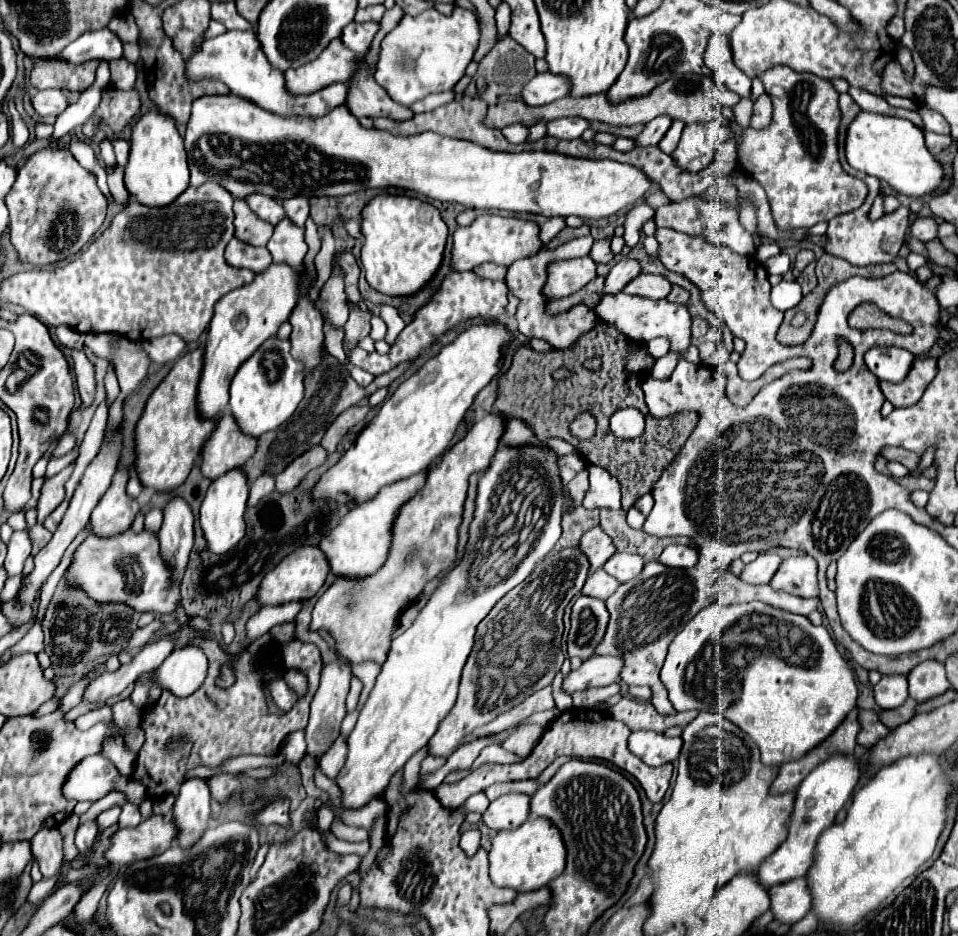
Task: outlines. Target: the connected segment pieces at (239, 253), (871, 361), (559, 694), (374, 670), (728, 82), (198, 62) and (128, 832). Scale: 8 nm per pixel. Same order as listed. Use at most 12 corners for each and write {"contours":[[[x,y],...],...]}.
{"contours":[[[233,238],[225,250],[229,266],[259,274],[271,264],[267,248]],[[875,346],[863,356],[879,380],[901,382],[909,372],[911,352]],[[555,674],[551,684],[556,707],[571,710],[572,697],[561,690],[563,674]],[[361,662],[353,666],[353,674],[363,682],[361,700],[362,710],[371,688],[375,686],[381,666],[377,662]],[[709,36],[703,62],[715,84],[749,96],[751,80],[733,66],[725,36]],[[255,30],[205,40],[189,78],[217,78],[271,114],[319,118],[347,84],[291,94]],[[173,818],[121,828],[105,852],[115,866],[163,854],[177,842]]]}

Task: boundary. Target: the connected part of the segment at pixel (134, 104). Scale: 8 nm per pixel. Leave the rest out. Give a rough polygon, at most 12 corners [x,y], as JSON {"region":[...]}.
{"region":[[103,88],[99,108],[83,124],[85,140],[101,122],[121,134],[139,116],[139,94]]}

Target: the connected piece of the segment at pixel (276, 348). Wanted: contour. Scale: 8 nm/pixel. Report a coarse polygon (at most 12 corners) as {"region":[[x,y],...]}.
{"region":[[269,338],[231,382],[245,436],[281,426],[303,398],[289,340]]}

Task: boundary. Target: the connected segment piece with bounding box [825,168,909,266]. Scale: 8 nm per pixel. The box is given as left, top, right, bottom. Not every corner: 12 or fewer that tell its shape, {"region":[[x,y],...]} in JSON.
{"region":[[861,178],[869,196],[857,212],[827,226],[825,252],[853,266],[890,263],[905,242],[909,220],[891,226],[869,210],[879,180]]}

